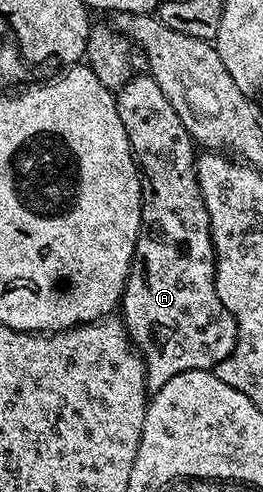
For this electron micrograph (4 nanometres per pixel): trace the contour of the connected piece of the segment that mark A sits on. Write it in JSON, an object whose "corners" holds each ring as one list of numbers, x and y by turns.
{"corners":[[135,74,131,76,130,81,123,88,117,89,116,99,118,101,118,109,120,110,120,122,124,122,124,130,128,134,130,149,134,151,134,159,138,162,142,178,142,223,144,225,142,233,138,235,138,241,134,244,132,266,126,279,126,289,122,295,122,303,120,305,120,319,125,324,126,333,130,335,130,340,134,343,134,347,137,348,138,355,146,363,147,389,151,393,156,393,162,389,164,382,168,382,176,374,184,374,192,370,213,370,224,358,228,358,228,354,232,354,232,350,236,346,238,327,234,321,233,314,226,309,224,302,220,302,220,298,216,294,214,243,210,233,208,210,204,206,204,198,202,197,200,182,198,181,194,140,188,134,188,130,184,130,184,122,180,122,180,114,176,114,176,110,172,110,172,102,168,102,164,90,160,90,160,86,156,86,156,82,149,74]]}

